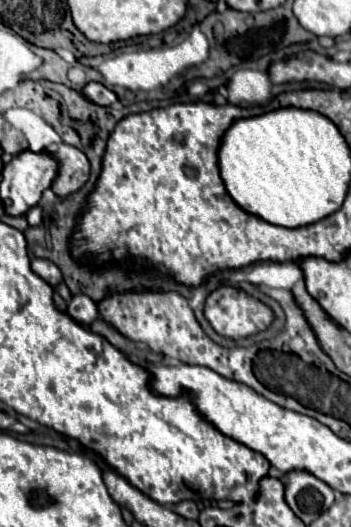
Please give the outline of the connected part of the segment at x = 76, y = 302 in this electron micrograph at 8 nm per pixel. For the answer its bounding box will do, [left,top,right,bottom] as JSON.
[68,295,98,327]

